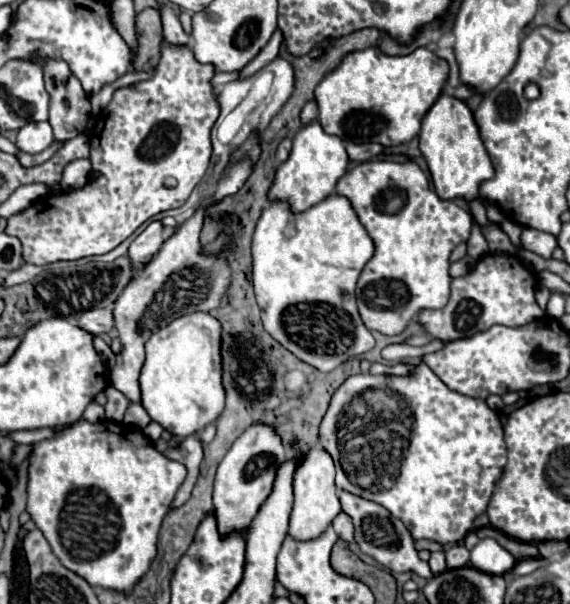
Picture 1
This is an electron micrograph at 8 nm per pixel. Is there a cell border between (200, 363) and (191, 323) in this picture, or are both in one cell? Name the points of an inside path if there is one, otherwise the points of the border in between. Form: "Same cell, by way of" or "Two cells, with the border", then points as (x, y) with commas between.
Same cell, by way of (187, 343)

